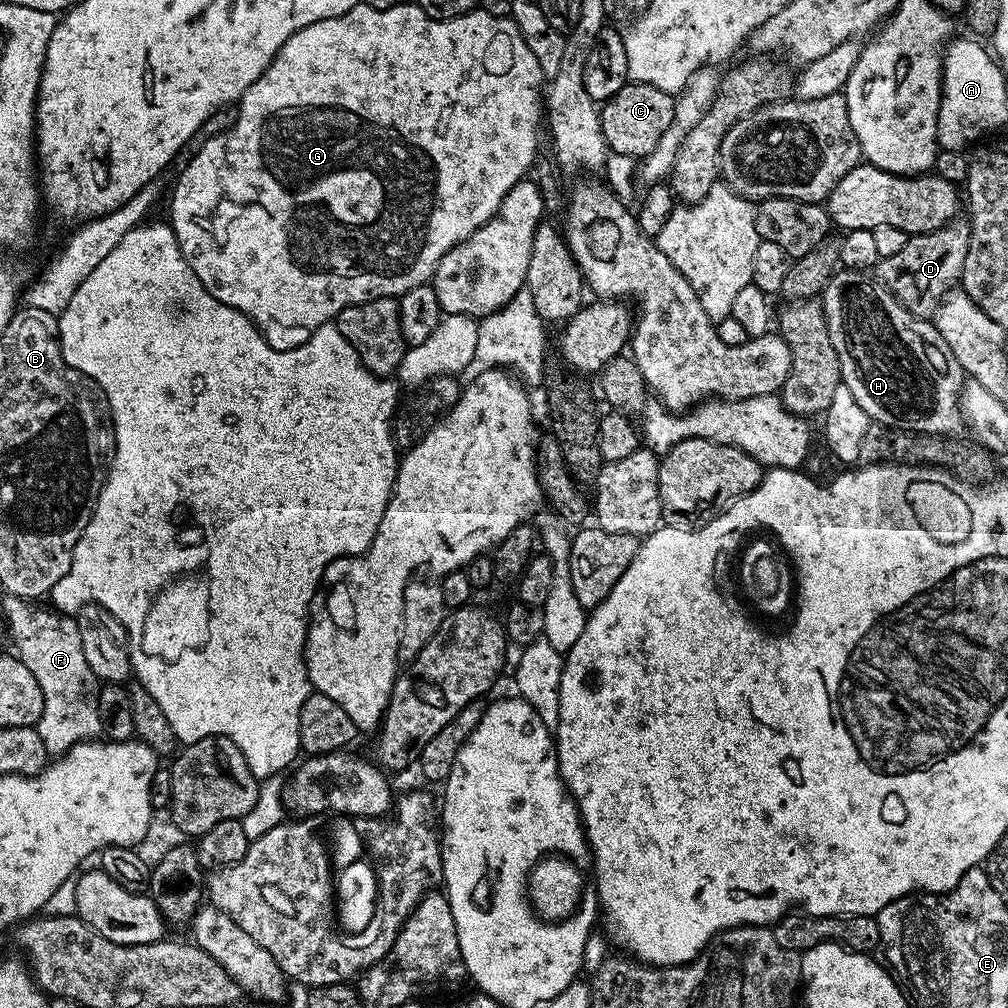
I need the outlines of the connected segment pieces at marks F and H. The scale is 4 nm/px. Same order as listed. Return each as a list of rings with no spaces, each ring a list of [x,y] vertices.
[[[10,595],[3,599],[15,655],[20,657],[26,670],[34,674],[34,682],[38,682],[42,692],[42,717],[34,727],[48,754],[58,758],[82,741],[99,739],[103,732],[95,701],[90,698],[87,701],[84,696],[94,685],[94,677],[82,649],[81,632],[75,619],[47,607],[44,609],[40,602]]]
[[[838,270],[833,274],[822,293],[822,303],[830,342],[834,342],[834,354],[838,354],[838,375],[850,394],[854,394],[854,402],[866,410],[869,421],[924,435],[953,437],[961,433],[964,417],[959,397],[966,374],[933,321],[907,312],[871,275],[851,270]]]

